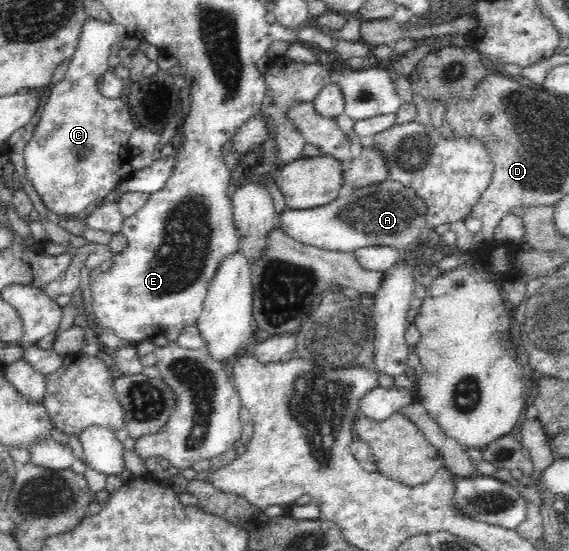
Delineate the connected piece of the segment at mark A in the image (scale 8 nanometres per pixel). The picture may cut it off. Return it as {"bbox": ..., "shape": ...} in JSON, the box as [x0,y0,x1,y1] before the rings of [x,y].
{"bbox":[277,180,430,253],"shape":[[[386,180],[382,183],[366,184],[348,196],[338,197],[330,203],[308,210],[284,210],[277,216],[280,229],[292,239],[327,249],[351,253],[360,247],[375,245],[395,247],[404,250],[423,240],[430,232],[426,223],[428,204],[416,191],[404,184]]]}

